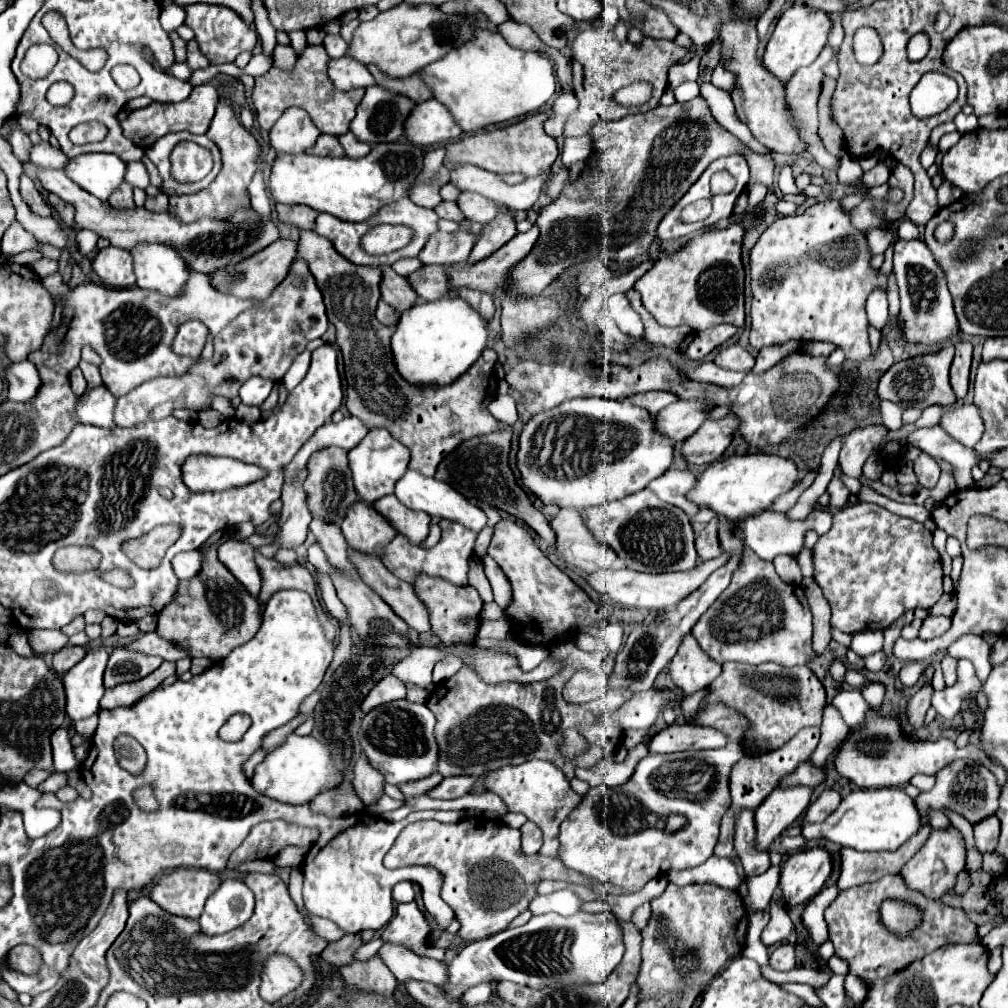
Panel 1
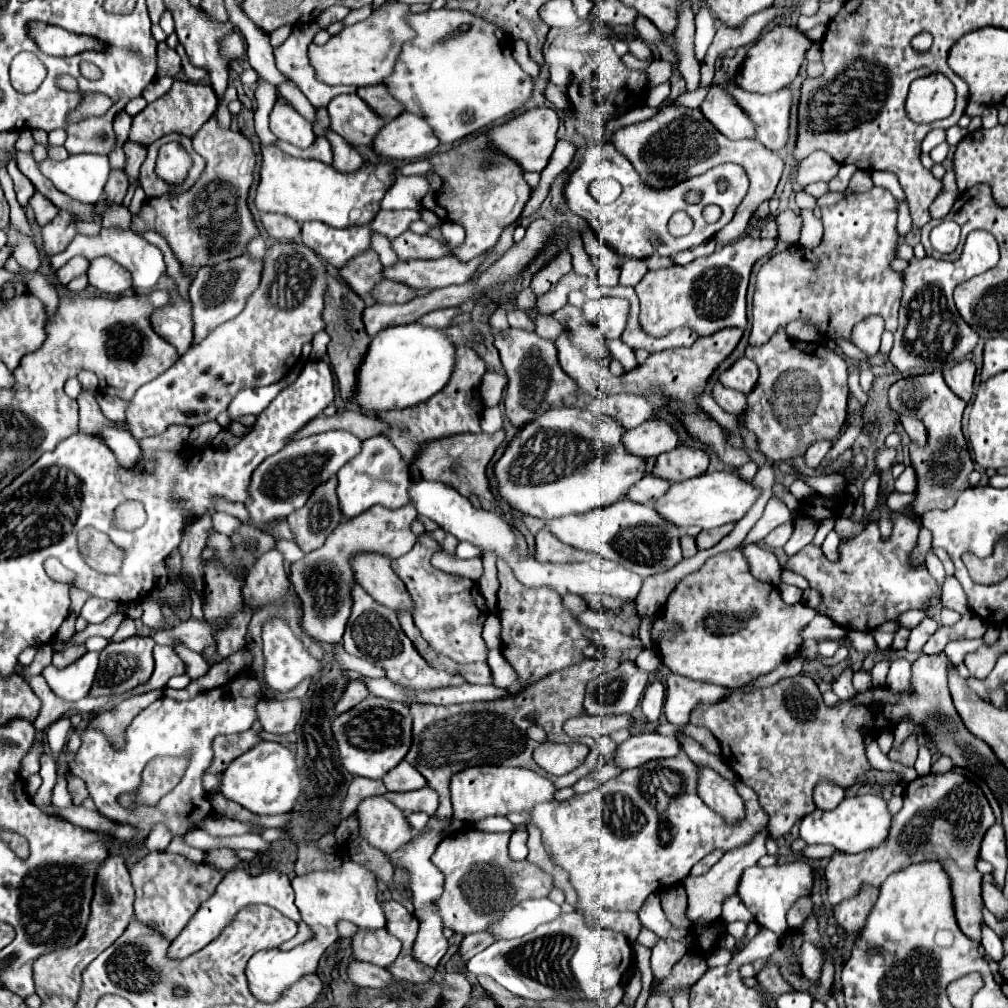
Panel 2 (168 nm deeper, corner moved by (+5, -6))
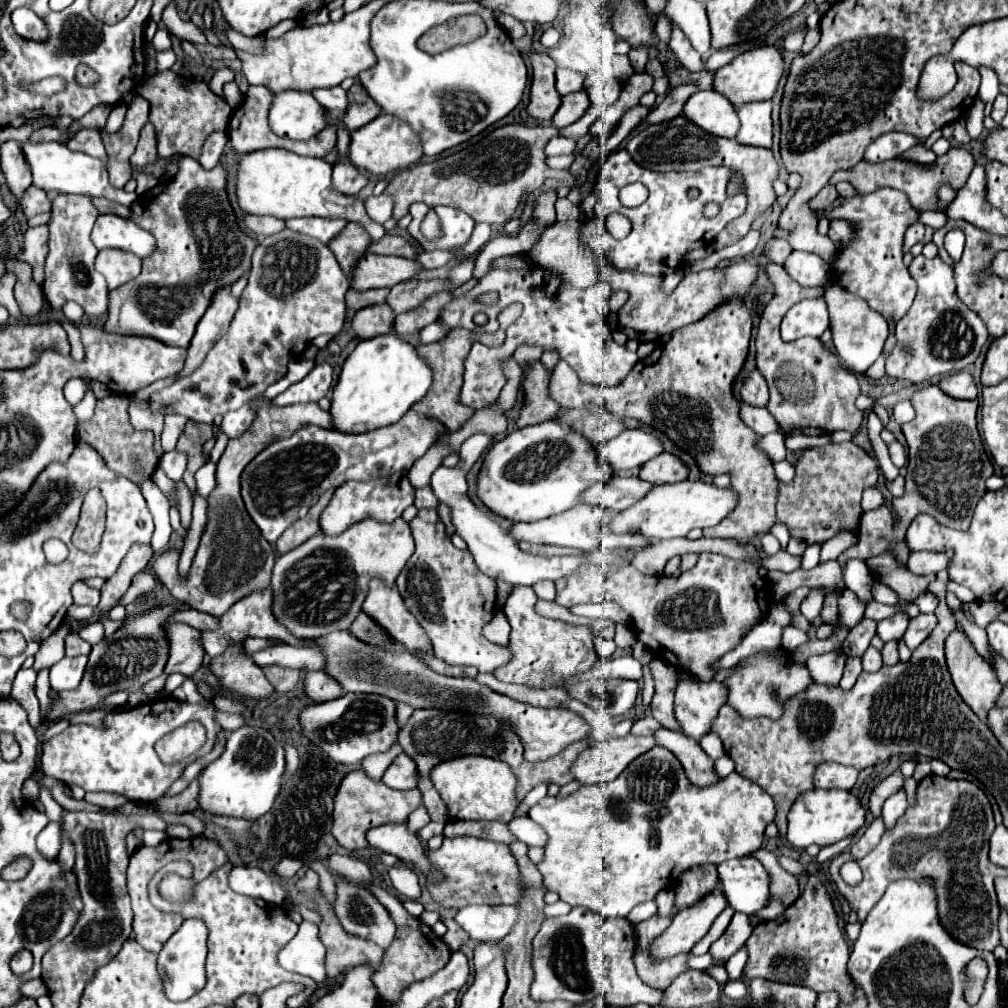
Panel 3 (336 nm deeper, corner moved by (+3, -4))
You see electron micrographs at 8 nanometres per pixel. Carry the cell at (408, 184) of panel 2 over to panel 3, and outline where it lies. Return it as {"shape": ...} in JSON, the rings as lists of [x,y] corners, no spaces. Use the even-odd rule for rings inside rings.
{"shape":[[[380,194],[380,196],[366,198],[366,210],[368,210],[368,214],[376,222],[380,222],[380,224],[384,224],[390,218],[392,206],[394,206],[394,198],[388,196],[388,194]]]}

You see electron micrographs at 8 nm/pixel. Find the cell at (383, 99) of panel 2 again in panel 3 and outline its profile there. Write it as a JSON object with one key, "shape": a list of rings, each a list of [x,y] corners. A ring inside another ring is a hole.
{"shape":[[[354,80],[352,88],[348,90],[348,100],[350,100],[350,106],[342,116],[348,130],[356,130],[362,124],[368,124],[370,120],[374,120],[378,114],[382,114],[382,108],[368,96],[368,92],[358,80]]]}

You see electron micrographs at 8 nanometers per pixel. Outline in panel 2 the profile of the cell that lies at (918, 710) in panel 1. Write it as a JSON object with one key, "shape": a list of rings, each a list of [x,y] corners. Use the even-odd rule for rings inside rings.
{"shape":[[[910,734],[910,736],[906,738],[906,742],[902,744],[900,752],[892,748],[892,752],[890,752],[888,756],[890,756],[892,760],[900,760],[900,762],[906,764],[906,766],[914,766],[916,756],[918,756],[918,744],[916,744],[916,738],[918,738],[918,734]]]}

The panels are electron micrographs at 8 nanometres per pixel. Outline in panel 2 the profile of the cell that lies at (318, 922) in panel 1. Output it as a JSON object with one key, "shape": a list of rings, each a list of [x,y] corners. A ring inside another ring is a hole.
{"shape":[[[242,868],[230,870],[222,876],[214,896],[210,896],[200,908],[198,912],[192,916],[192,920],[186,924],[186,928],[178,934],[178,938],[170,944],[168,948],[168,958],[172,960],[182,960],[192,956],[194,952],[202,950],[206,944],[210,944],[220,932],[222,928],[232,922],[234,912],[238,912],[242,906],[248,904],[268,904],[276,910],[280,910],[284,916],[292,918],[294,922],[300,922],[300,912],[294,906],[294,890],[290,886],[290,878],[278,870],[270,870],[270,872],[262,872],[258,876],[250,876],[246,874]]]}

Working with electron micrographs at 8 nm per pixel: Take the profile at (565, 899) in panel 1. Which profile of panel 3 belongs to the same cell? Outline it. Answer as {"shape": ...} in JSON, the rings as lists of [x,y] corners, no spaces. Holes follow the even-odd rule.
{"shape":[[[466,906],[454,918],[476,942],[498,942],[520,920],[518,906]]]}

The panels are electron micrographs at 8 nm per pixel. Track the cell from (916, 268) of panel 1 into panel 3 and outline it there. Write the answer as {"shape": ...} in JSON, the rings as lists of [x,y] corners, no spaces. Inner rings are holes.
{"shape":[[[922,254],[910,264],[910,274],[918,282],[918,292],[908,314],[896,324],[896,346],[886,358],[886,374],[922,384],[938,374],[958,372],[970,366],[988,340],[988,330],[980,316],[960,302],[952,288],[952,266],[944,264],[938,256],[928,260]],[[900,344],[908,344],[912,352],[900,352]]]}

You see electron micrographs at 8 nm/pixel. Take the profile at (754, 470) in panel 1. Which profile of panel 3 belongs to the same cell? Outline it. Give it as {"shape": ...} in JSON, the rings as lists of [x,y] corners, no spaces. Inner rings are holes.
{"shape":[[[682,480],[674,484],[654,486],[640,502],[612,518],[612,532],[640,532],[650,540],[668,540],[686,536],[692,528],[708,528],[720,524],[738,504],[734,488],[718,488],[708,482]]]}

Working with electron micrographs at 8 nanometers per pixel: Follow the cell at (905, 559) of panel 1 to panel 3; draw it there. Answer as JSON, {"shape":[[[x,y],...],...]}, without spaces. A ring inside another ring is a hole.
{"shape":[[[780,550],[774,556],[764,556],[760,562],[766,570],[782,570],[782,572],[792,572],[802,566],[802,556],[792,556],[784,550]]]}

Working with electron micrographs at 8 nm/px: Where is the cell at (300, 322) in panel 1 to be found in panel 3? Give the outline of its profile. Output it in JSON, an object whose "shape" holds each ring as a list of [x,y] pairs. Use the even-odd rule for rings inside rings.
{"shape":[[[288,228],[280,234],[268,236],[264,242],[258,244],[252,256],[248,286],[240,296],[240,308],[232,318],[228,332],[212,346],[204,362],[192,374],[174,380],[174,384],[158,392],[152,392],[148,400],[148,410],[152,414],[162,414],[162,416],[184,414],[190,420],[212,424],[218,414],[224,416],[230,408],[232,410],[240,408],[246,400],[262,394],[266,386],[280,380],[286,374],[288,364],[294,358],[300,360],[308,342],[312,342],[316,336],[340,334],[344,324],[344,312],[346,312],[344,294],[348,292],[348,288],[350,288],[350,282],[340,270],[338,260],[334,258],[332,250],[326,244],[310,236],[304,236],[300,232],[292,232]]]}

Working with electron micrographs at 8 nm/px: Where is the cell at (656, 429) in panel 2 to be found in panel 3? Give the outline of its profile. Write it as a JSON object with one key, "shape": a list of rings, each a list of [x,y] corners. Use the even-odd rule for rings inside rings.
{"shape":[[[628,428],[598,448],[600,460],[610,464],[616,472],[642,466],[664,450],[660,438],[644,428]]]}

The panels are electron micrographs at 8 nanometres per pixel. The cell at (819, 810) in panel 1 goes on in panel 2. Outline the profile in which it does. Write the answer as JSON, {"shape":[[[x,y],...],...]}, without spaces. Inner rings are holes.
{"shape":[[[820,780],[814,788],[814,802],[818,808],[822,810],[832,810],[834,806],[838,806],[844,798],[844,792],[846,788],[838,786],[836,782],[830,782],[830,780]]]}

